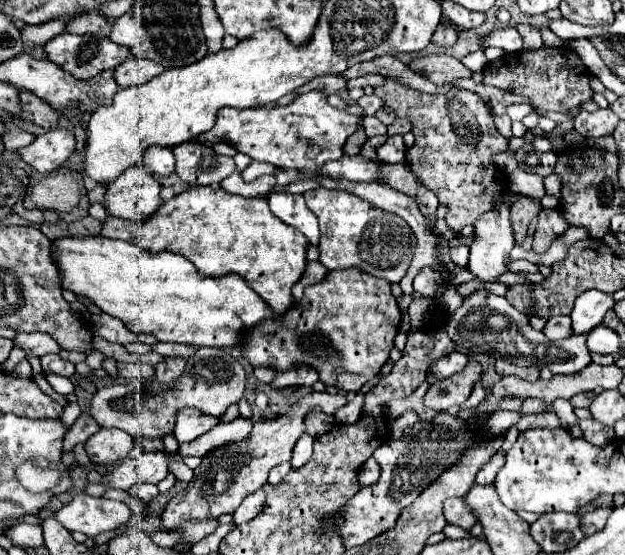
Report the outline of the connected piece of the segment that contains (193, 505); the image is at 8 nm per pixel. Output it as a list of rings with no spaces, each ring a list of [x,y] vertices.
[[[306,393],[298,399],[296,405],[286,415],[280,415],[272,421],[258,421],[252,427],[250,439],[240,441],[238,445],[228,445],[224,449],[214,449],[202,459],[202,465],[194,471],[194,479],[188,483],[186,491],[174,495],[164,513],[160,515],[160,529],[170,531],[178,529],[184,521],[190,519],[216,519],[222,513],[234,513],[244,497],[258,491],[266,481],[272,467],[278,463],[292,459],[292,449],[298,437],[306,431],[304,417],[310,409],[322,409],[326,415],[334,415],[336,409],[346,405],[346,397],[342,393]]]

